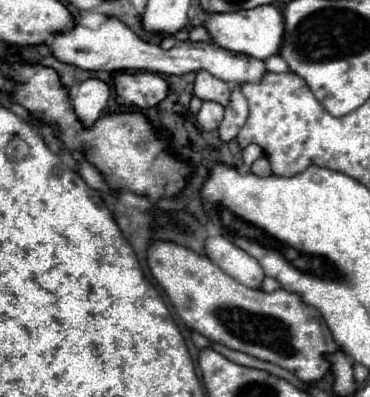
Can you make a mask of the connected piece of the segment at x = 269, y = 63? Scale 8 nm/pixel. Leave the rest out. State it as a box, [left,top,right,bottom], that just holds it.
[265,56,289,72]

